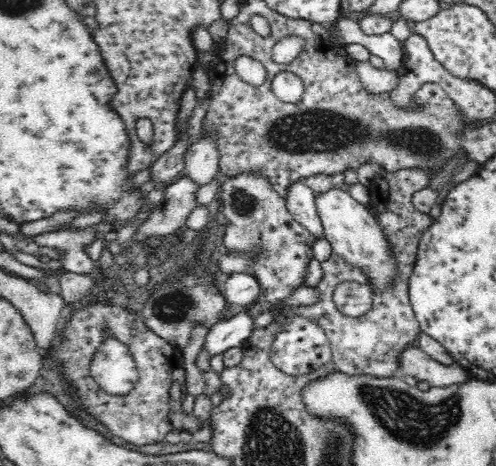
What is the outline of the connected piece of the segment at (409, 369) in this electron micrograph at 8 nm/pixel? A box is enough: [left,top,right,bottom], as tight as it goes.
[398,344,467,387]

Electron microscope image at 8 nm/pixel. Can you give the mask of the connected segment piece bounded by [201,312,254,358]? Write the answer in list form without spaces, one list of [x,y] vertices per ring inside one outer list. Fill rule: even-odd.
[[[242,312],[224,318],[206,333],[201,350],[211,358],[230,348],[244,346],[252,334],[252,324],[252,316]]]

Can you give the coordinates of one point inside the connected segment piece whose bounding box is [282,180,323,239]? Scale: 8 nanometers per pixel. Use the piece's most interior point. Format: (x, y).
(299, 198)

